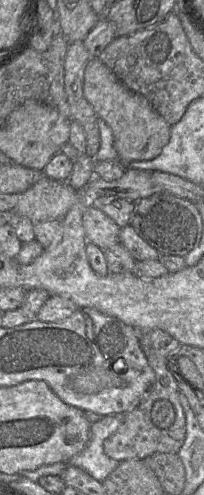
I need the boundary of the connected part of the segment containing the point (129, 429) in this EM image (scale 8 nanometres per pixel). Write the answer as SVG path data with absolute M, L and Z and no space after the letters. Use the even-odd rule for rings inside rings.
M139 332L141 347L155 373L155 383L137 407L124 414L123 422L114 434L103 443L105 454L118 461L144 460L155 453L178 454L186 437L186 420L179 401L179 388L168 369L168 357L155 352L147 339L147 333Z

